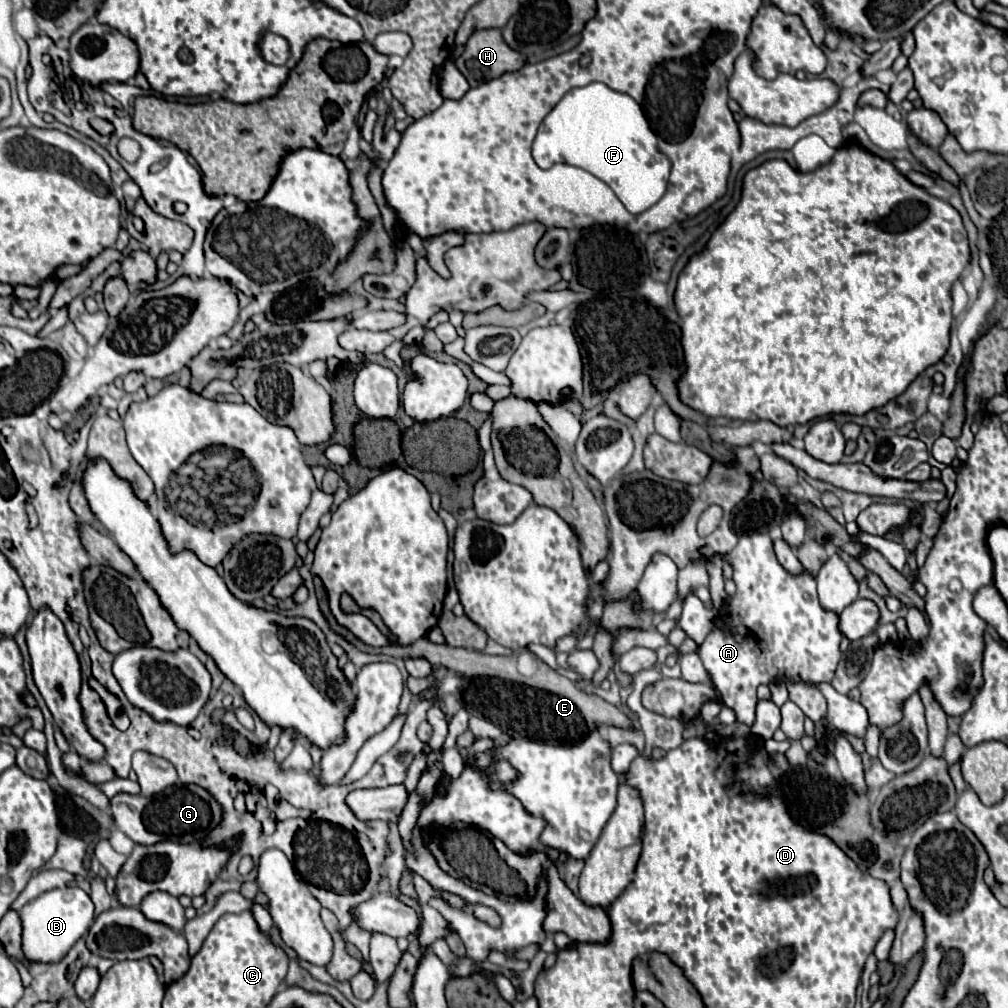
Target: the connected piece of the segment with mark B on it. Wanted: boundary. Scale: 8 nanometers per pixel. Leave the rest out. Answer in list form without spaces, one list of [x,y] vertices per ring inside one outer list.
[[[63,886],[47,890],[19,910],[21,918],[21,950],[31,964],[55,964],[75,946],[75,942],[89,930],[93,922],[93,902],[79,886]]]

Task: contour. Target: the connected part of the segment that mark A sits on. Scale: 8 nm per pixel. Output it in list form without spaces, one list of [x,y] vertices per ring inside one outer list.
[[[749,532],[741,534],[737,546],[727,554],[727,560],[731,560],[731,566],[735,570],[735,586],[737,594],[727,604],[727,614],[723,616],[723,622],[717,622],[711,634],[699,644],[699,658],[703,660],[711,682],[735,716],[737,722],[751,726],[755,722],[755,704],[757,704],[757,686],[769,684],[773,680],[795,680],[795,682],[831,682],[835,668],[839,664],[841,652],[839,642],[843,640],[839,628],[837,628],[837,614],[827,612],[819,606],[817,598],[817,584],[815,578],[809,574],[791,576],[785,572],[785,568],[777,562],[773,540],[764,532]]]

